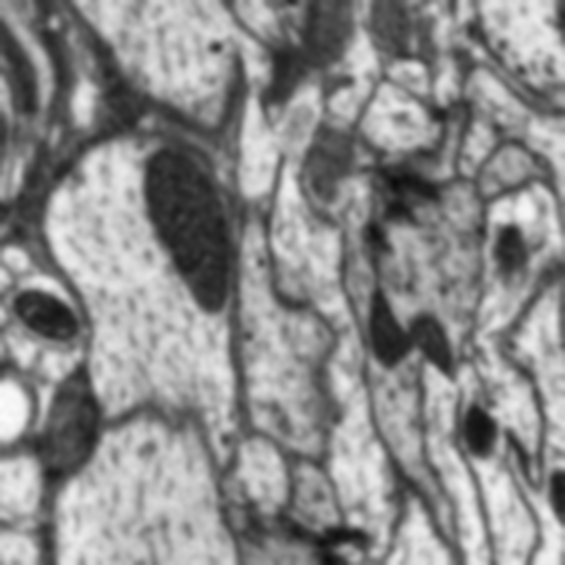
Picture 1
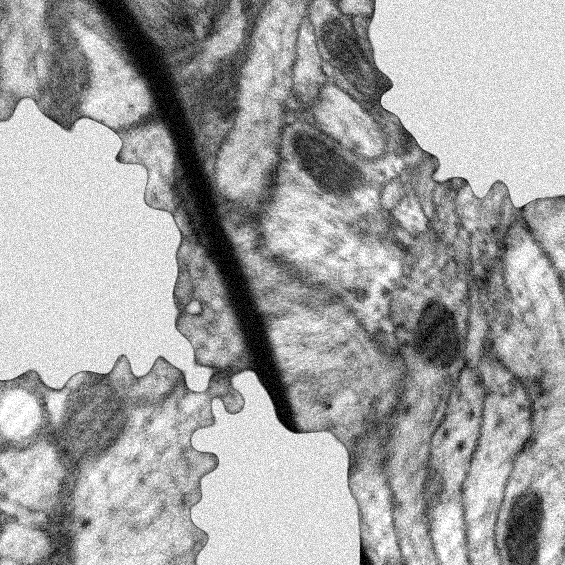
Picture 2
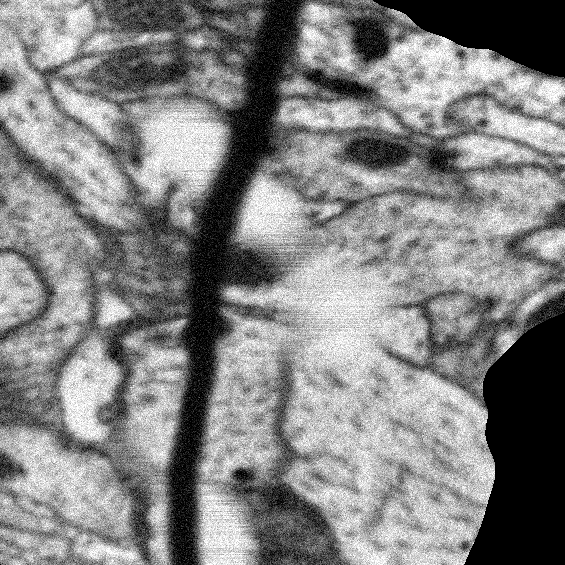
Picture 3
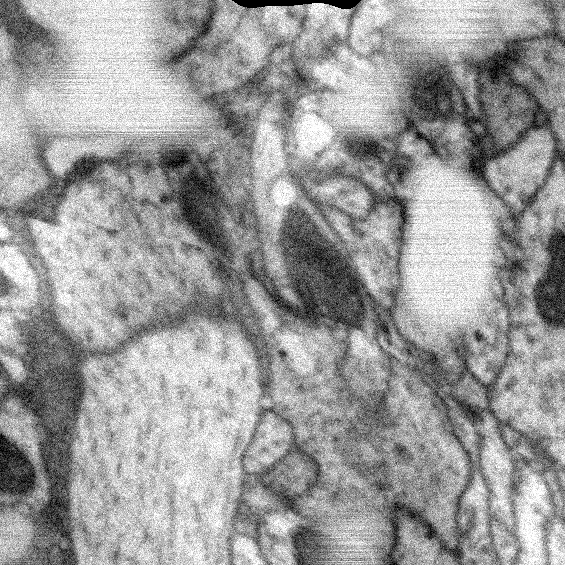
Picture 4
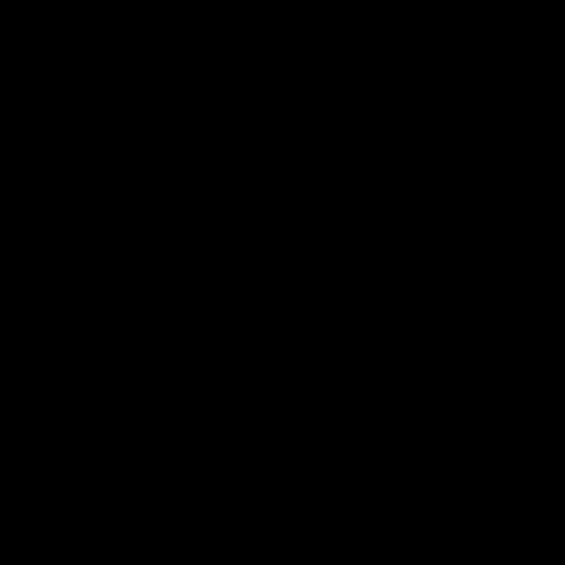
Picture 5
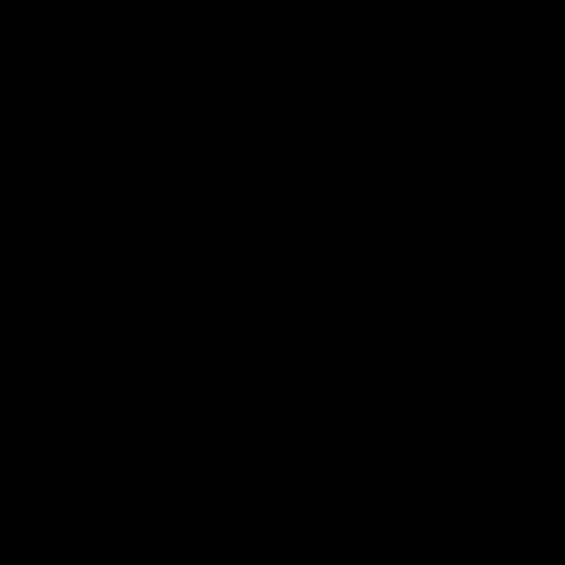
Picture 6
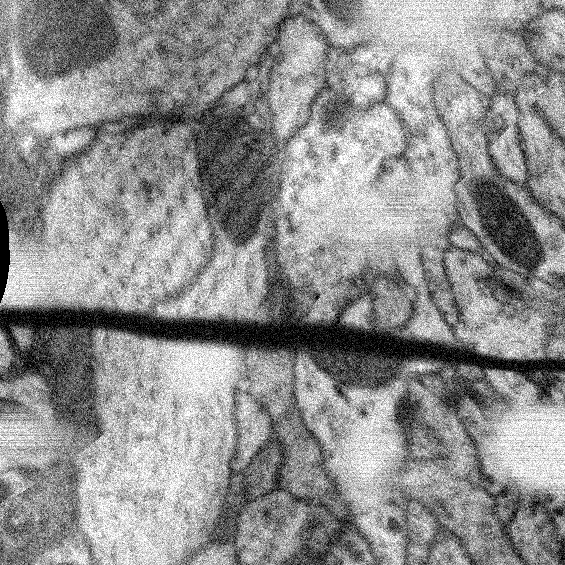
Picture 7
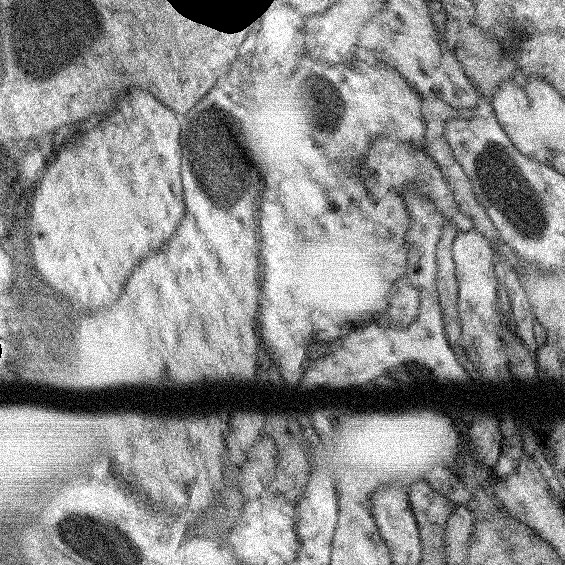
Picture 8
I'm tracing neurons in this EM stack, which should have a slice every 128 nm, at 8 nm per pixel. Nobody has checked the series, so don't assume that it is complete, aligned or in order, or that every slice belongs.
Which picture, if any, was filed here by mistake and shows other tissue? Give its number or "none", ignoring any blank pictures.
none

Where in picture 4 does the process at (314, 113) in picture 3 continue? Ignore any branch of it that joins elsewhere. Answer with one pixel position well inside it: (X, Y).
(483, 321)

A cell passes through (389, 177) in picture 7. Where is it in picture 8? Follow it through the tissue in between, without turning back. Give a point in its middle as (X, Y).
(377, 223)

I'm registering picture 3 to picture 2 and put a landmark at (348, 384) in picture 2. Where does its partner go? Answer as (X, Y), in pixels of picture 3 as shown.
(383, 247)

